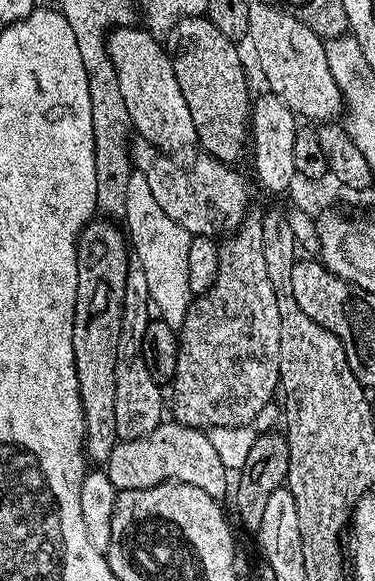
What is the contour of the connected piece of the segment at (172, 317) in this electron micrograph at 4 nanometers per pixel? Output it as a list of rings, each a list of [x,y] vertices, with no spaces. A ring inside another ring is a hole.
[[[133,170],[126,185],[126,213],[123,222],[126,224],[126,234],[135,262],[140,263],[146,272],[146,289],[150,289],[151,306],[160,310],[157,311],[159,318],[179,329],[184,324],[188,307],[194,298],[188,272],[193,236],[162,211],[150,193],[146,177],[138,170]]]

